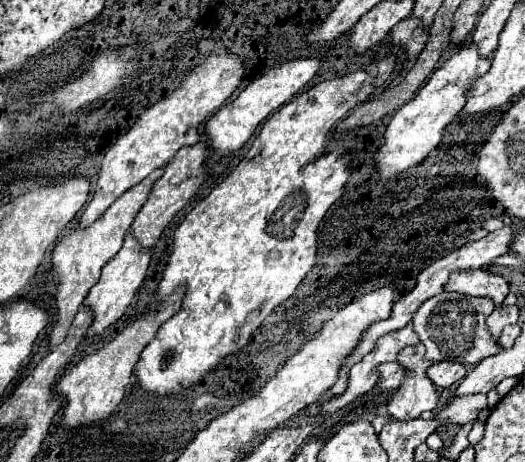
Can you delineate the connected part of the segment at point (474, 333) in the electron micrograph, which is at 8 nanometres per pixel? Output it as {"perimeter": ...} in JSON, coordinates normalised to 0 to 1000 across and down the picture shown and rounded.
{"perimeter":[[[842,632],[827,645],[815,645],[785,688],[789,719],[811,749],[811,775],[823,784],[853,779],[880,792],[903,792],[918,775],[949,766],[952,745],[926,706],[926,688],[937,671],[941,654],[933,645],[895,645],[872,632]]]}

